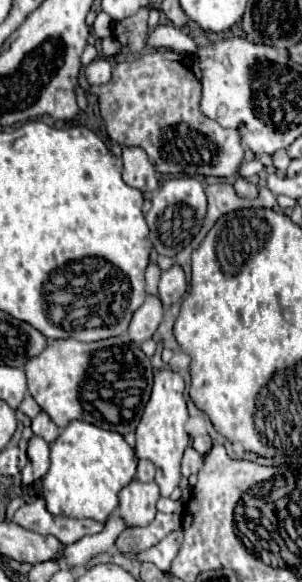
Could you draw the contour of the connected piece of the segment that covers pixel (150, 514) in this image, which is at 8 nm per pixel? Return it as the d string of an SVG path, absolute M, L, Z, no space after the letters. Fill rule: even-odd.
M134 479L130 485L120 489L118 499L118 515L124 519L126 527L146 527L156 515L160 489L156 483L142 483Z

